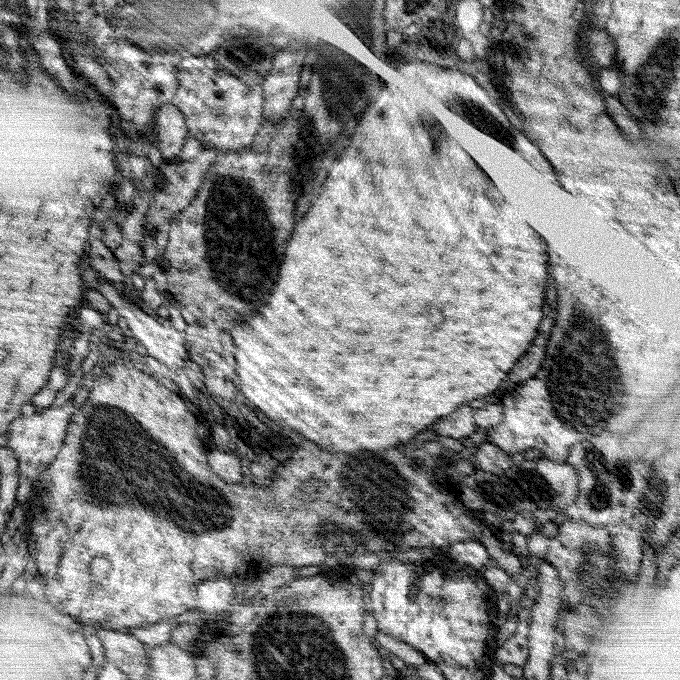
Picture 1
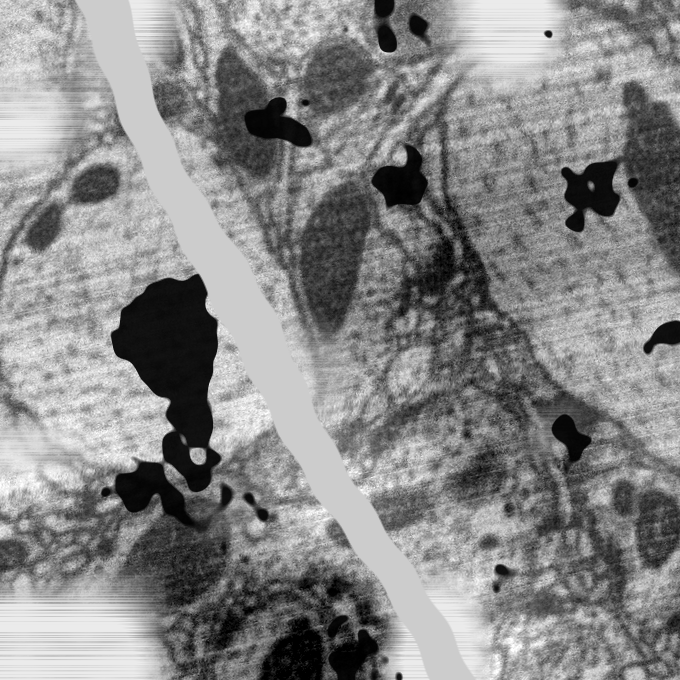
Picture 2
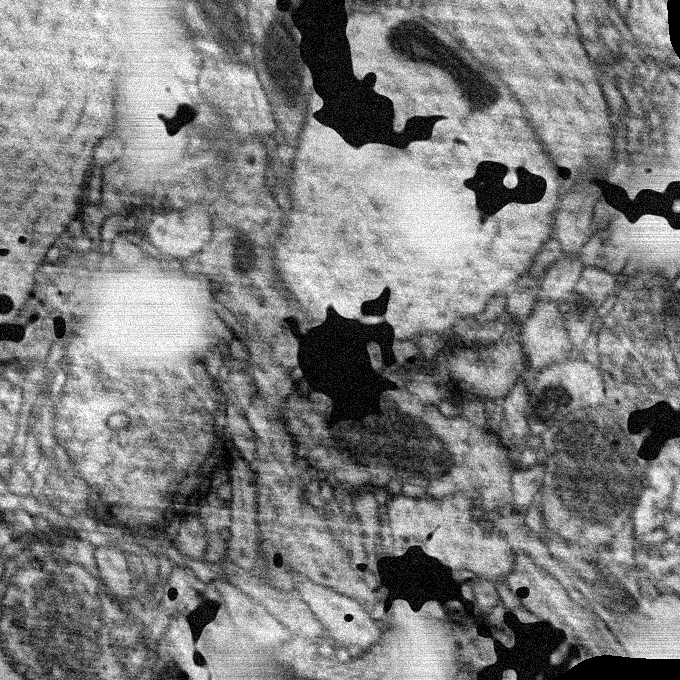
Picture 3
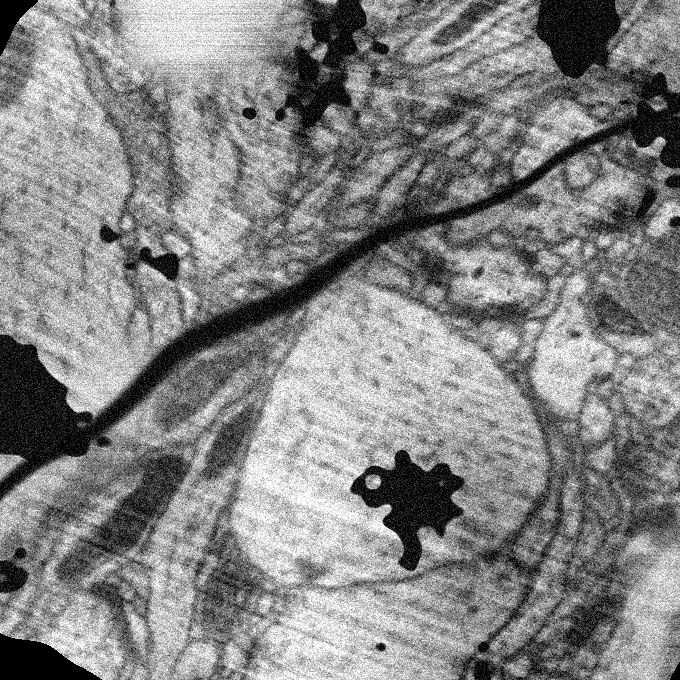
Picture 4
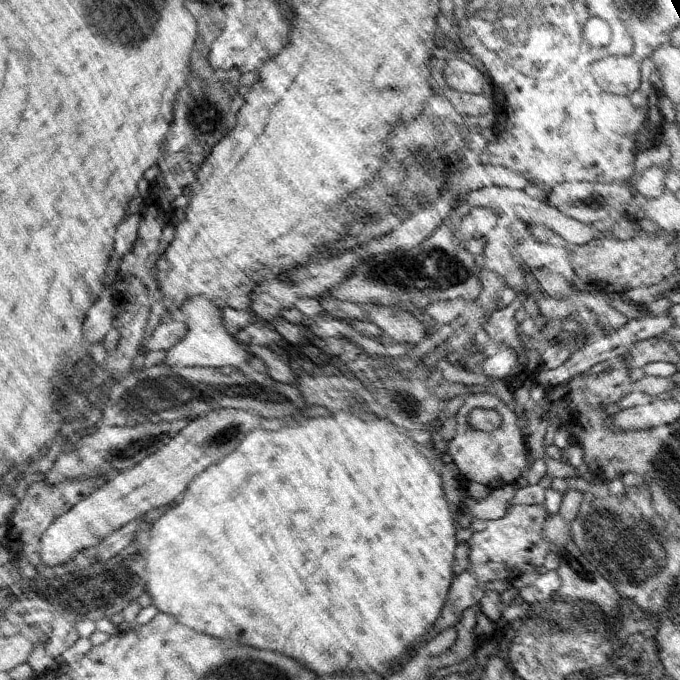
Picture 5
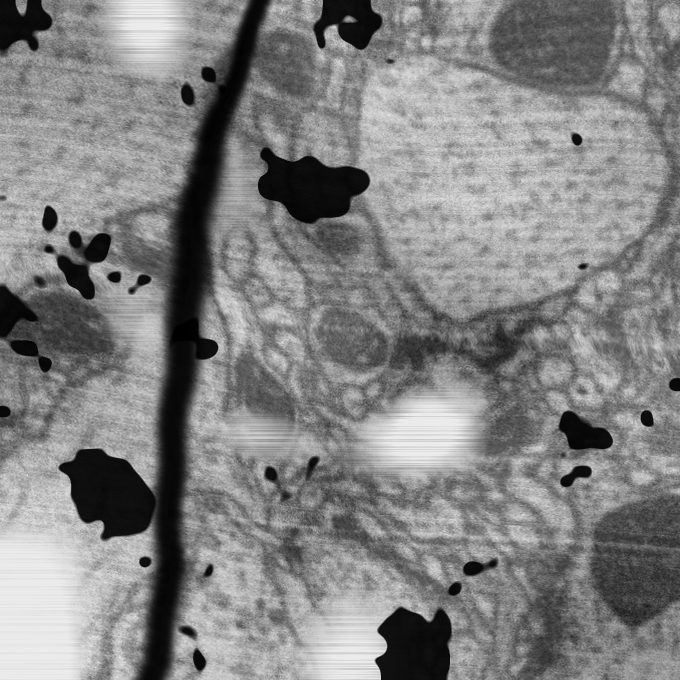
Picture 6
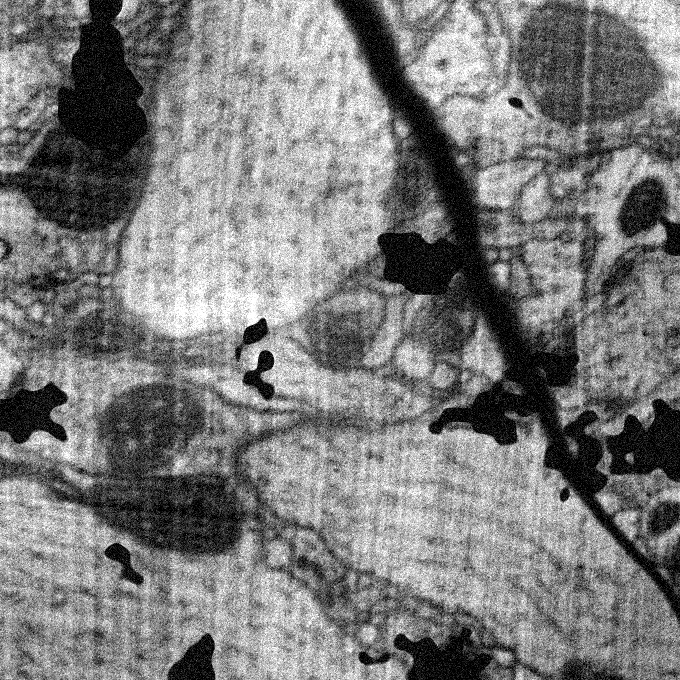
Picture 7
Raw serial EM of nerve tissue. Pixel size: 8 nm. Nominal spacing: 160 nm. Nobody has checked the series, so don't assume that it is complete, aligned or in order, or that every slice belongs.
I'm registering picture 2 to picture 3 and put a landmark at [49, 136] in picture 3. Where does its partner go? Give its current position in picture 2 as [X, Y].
[500, 214]

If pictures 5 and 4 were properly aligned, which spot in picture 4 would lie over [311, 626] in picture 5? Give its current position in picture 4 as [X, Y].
[456, 535]

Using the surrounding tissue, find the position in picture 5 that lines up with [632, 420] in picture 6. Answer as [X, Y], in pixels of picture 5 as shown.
[578, 529]

